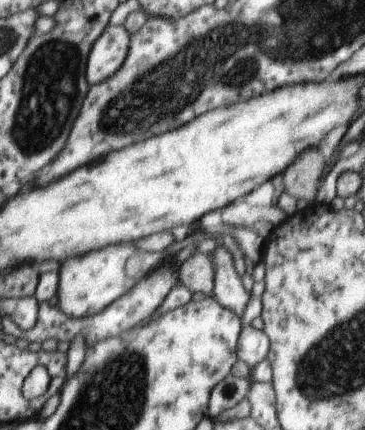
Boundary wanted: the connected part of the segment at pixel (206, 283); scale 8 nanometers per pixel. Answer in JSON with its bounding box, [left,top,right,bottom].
[180,253,216,296]

